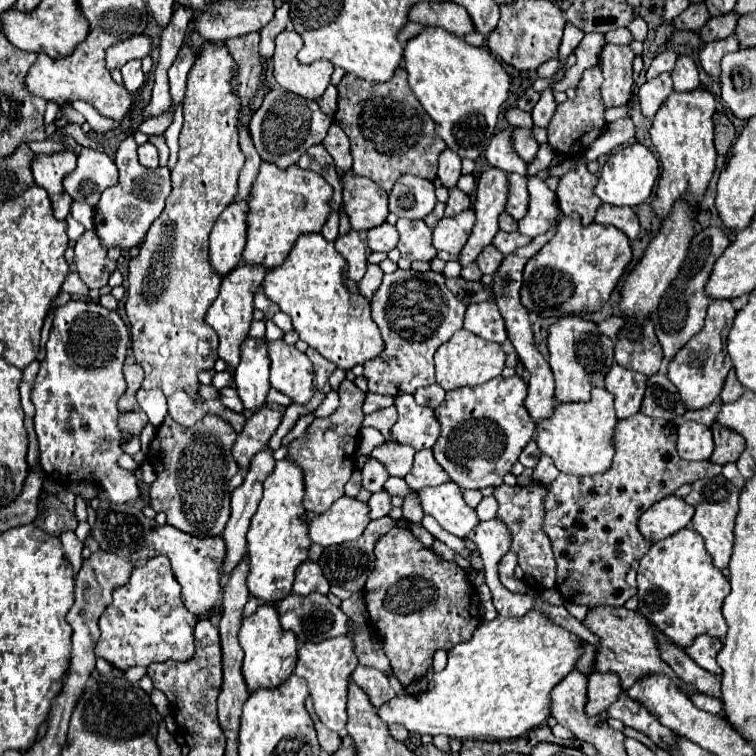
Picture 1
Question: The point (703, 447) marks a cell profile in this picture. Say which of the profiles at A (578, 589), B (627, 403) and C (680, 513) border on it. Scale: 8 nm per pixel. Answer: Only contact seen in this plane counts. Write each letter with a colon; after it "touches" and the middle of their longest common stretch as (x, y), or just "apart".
A: touches (680, 455)
B: apart
C: apart

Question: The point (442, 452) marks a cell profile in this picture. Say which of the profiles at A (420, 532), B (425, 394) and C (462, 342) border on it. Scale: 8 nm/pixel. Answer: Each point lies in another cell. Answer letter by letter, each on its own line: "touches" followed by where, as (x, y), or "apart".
A: apart
B: touches (442, 401)
C: touches (474, 386)

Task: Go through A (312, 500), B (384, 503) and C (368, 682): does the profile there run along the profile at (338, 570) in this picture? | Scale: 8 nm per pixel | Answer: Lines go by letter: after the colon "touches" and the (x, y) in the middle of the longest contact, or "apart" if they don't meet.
A: apart
B: touches (379, 517)
C: apart

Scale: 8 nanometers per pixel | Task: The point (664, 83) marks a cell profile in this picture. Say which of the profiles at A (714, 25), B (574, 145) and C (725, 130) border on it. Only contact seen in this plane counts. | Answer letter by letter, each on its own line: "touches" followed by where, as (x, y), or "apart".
A: apart
B: apart
C: touches (661, 105)

